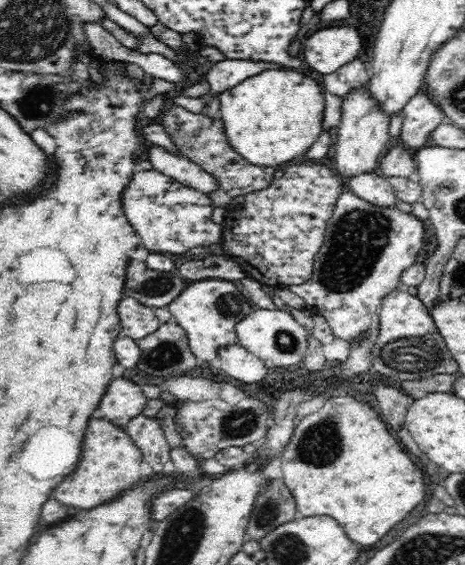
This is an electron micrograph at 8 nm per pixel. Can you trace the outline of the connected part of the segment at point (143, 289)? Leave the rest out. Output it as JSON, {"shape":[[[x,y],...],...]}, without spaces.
{"shape":[[[130,260],[126,270],[124,296],[133,297],[141,304],[154,310],[171,304],[184,290],[188,281],[177,276],[177,284],[173,282],[175,274],[149,269],[145,262]]]}

